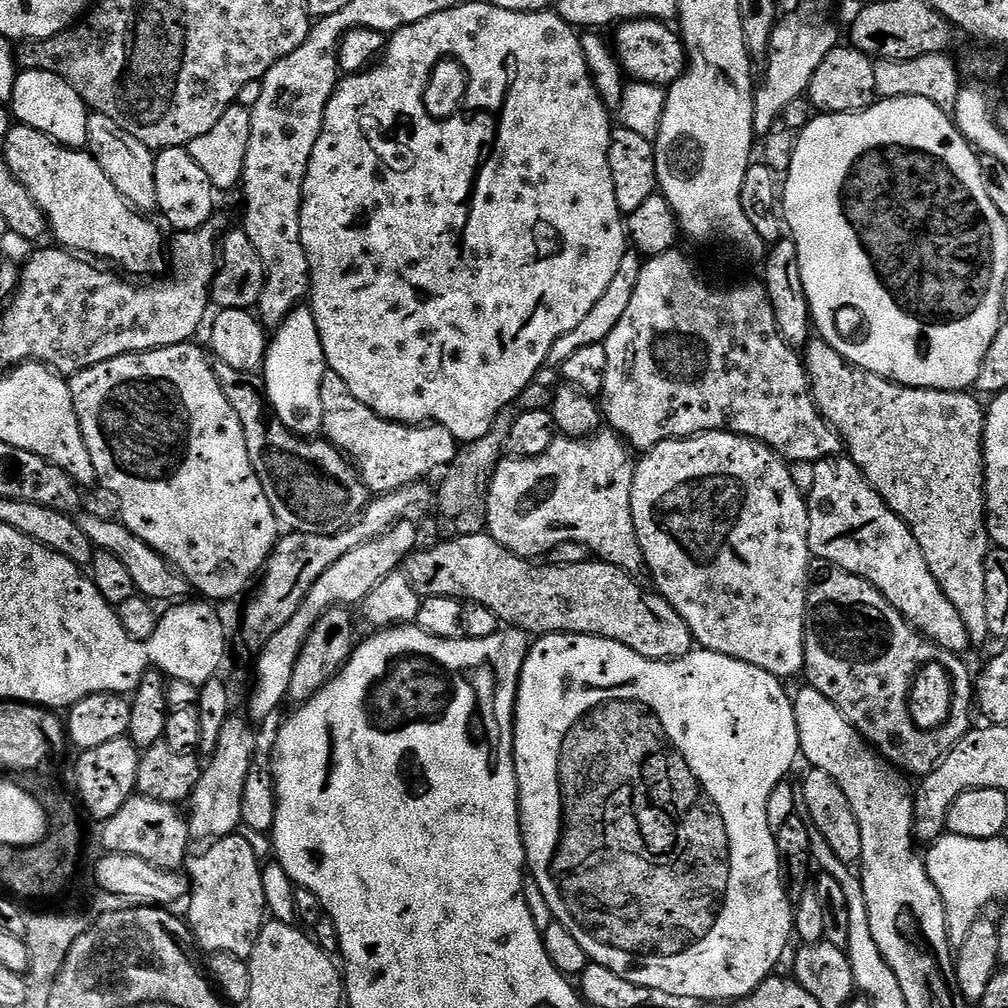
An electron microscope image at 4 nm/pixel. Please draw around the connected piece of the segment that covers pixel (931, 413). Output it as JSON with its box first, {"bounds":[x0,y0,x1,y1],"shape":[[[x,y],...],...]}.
{"bounds":[802,338,990,644],"shape":[[[813,338],[803,349],[802,359],[812,382],[812,396],[821,416],[835,428],[844,441],[847,455],[862,470],[864,476],[878,490],[902,522],[914,534],[930,574],[938,578],[938,586],[954,602],[962,614],[971,643],[980,644],[989,639],[988,607],[986,606],[986,562],[990,551],[988,534],[988,505],[984,490],[984,417],[985,405],[975,400],[971,391],[943,392],[933,388],[908,388],[887,380],[865,368],[857,368],[834,346]]]}

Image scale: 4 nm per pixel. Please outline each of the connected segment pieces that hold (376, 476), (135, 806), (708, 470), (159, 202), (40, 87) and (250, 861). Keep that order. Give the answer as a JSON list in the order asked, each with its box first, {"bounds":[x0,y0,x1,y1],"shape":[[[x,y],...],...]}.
[{"bounds":[322,370,458,494],"shape":[[[330,370],[322,378],[322,422],[328,443],[354,461],[369,491],[374,494],[396,492],[427,481],[431,472],[447,469],[456,461],[458,442],[446,426],[431,422],[399,424],[382,418],[370,410],[370,406],[358,402],[350,386]]]},{"bounds":[100,794,190,869],"shape":[[[134,794],[124,803],[122,810],[118,810],[118,814],[114,814],[109,820],[103,821],[101,828],[104,829],[100,832],[100,840],[104,843],[103,851],[105,853],[121,852],[127,856],[141,856],[165,868],[183,869],[190,856],[190,851],[188,852],[190,833],[188,831],[188,817],[183,811],[180,811],[181,809],[177,805],[158,802],[149,796]]]},{"bounds":[632,432,814,678],"shape":[[[703,432],[701,436],[688,436],[684,440],[667,440],[658,446],[647,449],[643,453],[644,456],[635,461],[636,473],[634,474],[634,486],[632,487],[632,513],[634,514],[634,526],[638,534],[638,542],[642,546],[642,554],[647,571],[652,572],[652,576],[656,579],[654,584],[655,591],[659,592],[665,600],[670,602],[670,606],[674,606],[674,610],[678,610],[678,614],[682,614],[682,618],[686,622],[686,626],[690,626],[693,641],[705,652],[717,652],[718,654],[726,654],[735,660],[741,660],[747,664],[758,666],[762,670],[766,670],[770,674],[787,678],[787,676],[796,676],[805,671],[806,659],[804,655],[808,652],[808,636],[810,640],[810,621],[808,619],[808,594],[810,591],[810,579],[808,580],[808,563],[813,563],[814,557],[808,550],[808,502],[805,493],[798,490],[798,486],[794,484],[792,477],[792,469],[789,461],[778,455],[770,446],[766,446],[763,440],[755,440],[749,436],[739,436],[733,432]]]},{"bounds":[154,147,218,232],"shape":[[[187,147],[162,148],[155,153],[154,186],[156,187],[156,206],[159,215],[168,219],[168,224],[176,232],[196,232],[205,227],[216,208],[218,193],[210,178],[206,178],[202,166],[190,158]]]},{"bounds":[10,70,90,149],"shape":[[[42,70],[21,71],[14,82],[10,112],[19,123],[29,124],[34,130],[46,134],[52,140],[58,141],[59,144],[65,144],[68,148],[83,149],[88,143],[88,118],[90,109],[78,94],[78,90],[74,90],[74,86],[70,86],[62,78],[58,78],[58,74],[50,74]]]},{"bounds":[187,834,266,957],"shape":[[[241,834],[213,840],[201,856],[193,855],[187,861],[190,877],[190,895],[187,897],[188,924],[205,953],[229,952],[251,957],[258,934],[266,923],[266,894],[262,890],[262,860],[256,857],[256,848]]]}]

